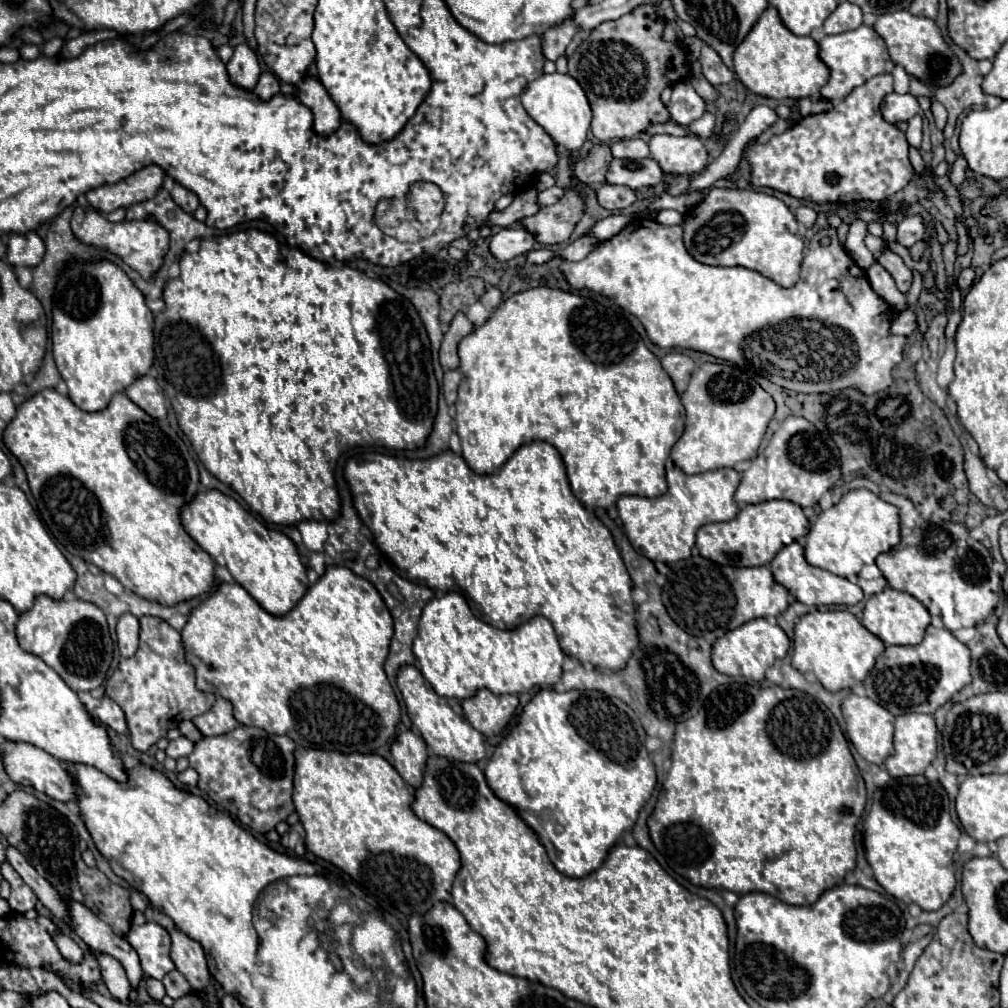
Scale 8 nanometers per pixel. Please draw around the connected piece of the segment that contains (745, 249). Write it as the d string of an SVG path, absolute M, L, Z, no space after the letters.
M712 189L704 201L690 209L684 217L684 245L688 253L706 265L726 265L726 267L748 267L764 277L772 279L780 287L792 287L800 277L800 263L804 259L804 239L798 231L798 221L792 211L776 197L752 191L752 189Z

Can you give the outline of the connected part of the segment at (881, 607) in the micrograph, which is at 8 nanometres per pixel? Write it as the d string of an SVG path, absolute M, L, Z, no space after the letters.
M886 587L884 591L872 595L866 601L862 625L870 633L874 633L876 637L880 637L886 645L918 645L922 641L922 637L924 637L926 627L930 625L930 613L910 593L904 593L904 591L896 591L892 587Z

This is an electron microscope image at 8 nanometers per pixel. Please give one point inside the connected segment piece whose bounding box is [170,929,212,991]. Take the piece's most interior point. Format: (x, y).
(188, 956)

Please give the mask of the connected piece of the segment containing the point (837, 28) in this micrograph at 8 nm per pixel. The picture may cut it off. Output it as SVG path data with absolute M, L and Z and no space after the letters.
M840 1L836 11L824 21L824 33L836 35L836 33L856 29L860 25L862 25L862 11L858 9L858 5L848 3L848 1Z

